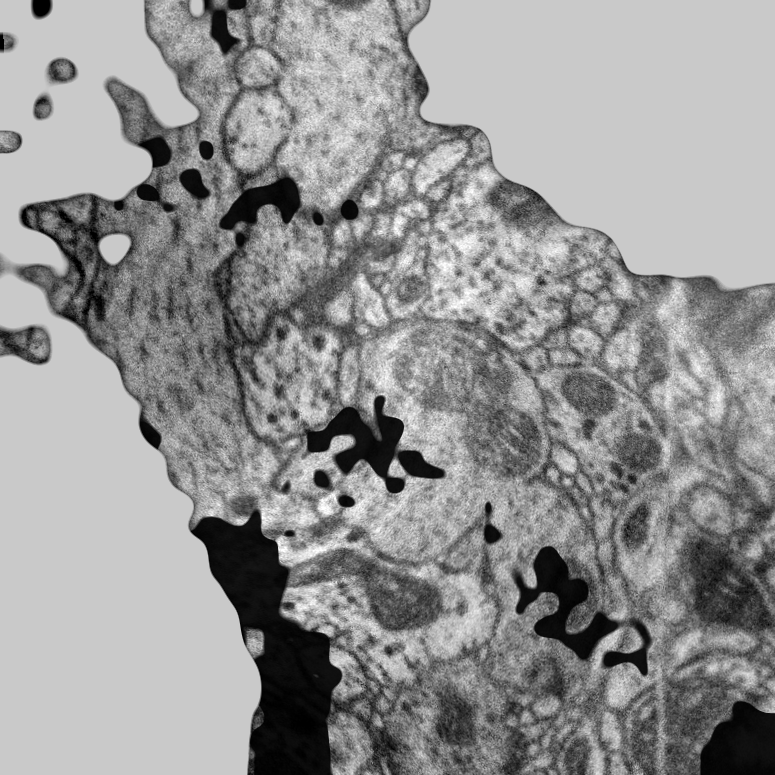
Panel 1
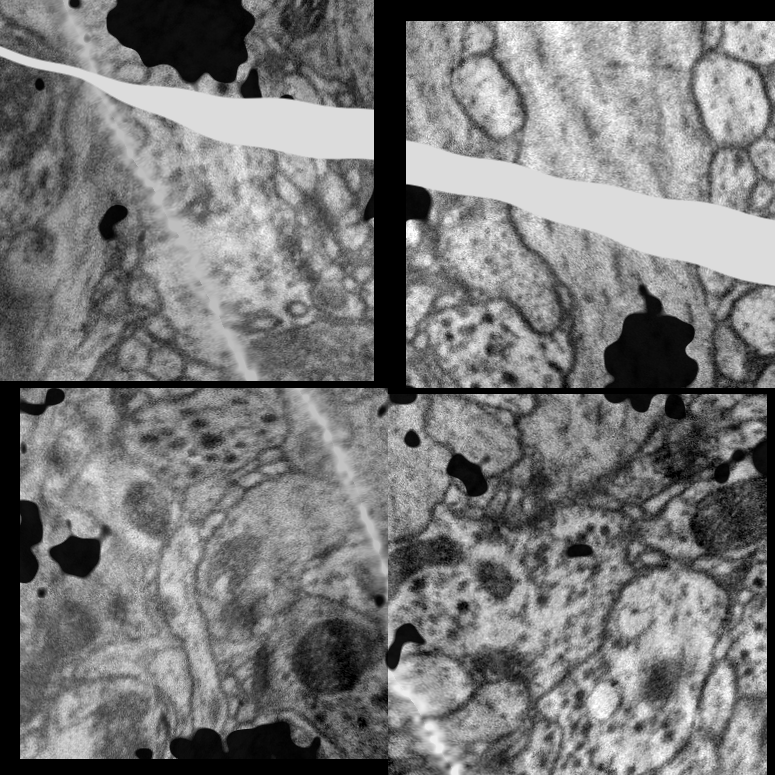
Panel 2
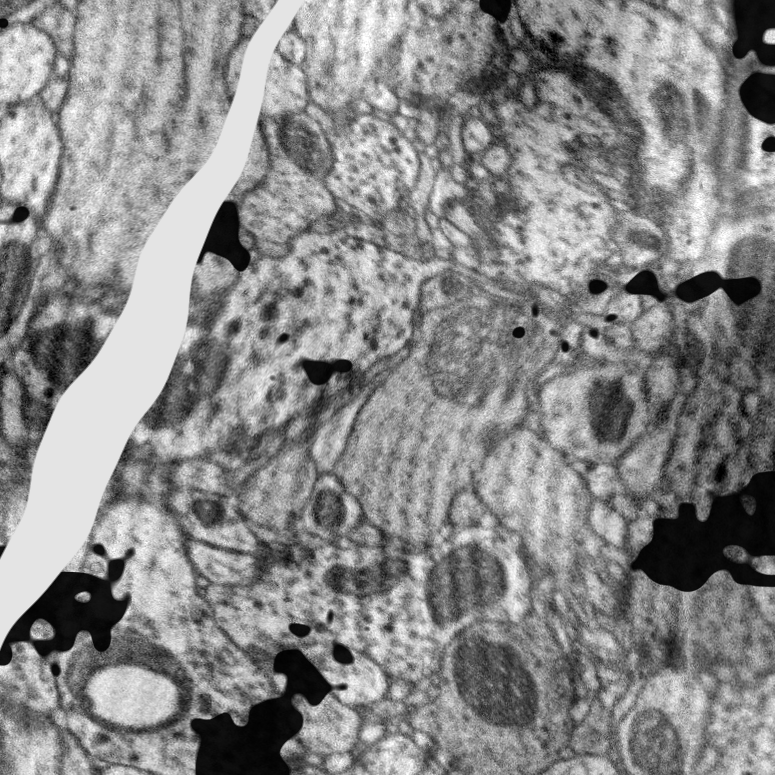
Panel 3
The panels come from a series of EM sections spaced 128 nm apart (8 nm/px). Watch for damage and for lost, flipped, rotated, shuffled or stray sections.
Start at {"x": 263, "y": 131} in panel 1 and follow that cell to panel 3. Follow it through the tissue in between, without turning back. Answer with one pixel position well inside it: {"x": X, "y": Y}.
{"x": 277, "y": 87}

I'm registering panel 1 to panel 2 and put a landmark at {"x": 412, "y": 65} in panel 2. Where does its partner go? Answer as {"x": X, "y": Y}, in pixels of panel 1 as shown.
{"x": 340, "y": 96}

